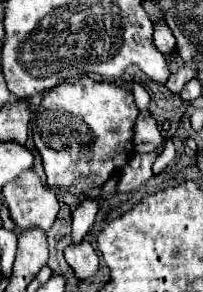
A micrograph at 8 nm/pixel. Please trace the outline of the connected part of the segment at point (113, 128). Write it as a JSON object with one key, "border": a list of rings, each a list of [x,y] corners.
{"border":[[[80,78],[78,82],[62,82],[42,96],[42,102],[32,116],[34,146],[42,156],[46,182],[50,188],[64,188],[70,194],[84,194],[90,188],[102,186],[112,174],[116,174],[134,152],[132,126],[138,116],[138,106],[130,90],[116,82],[96,82],[92,78]]]}

